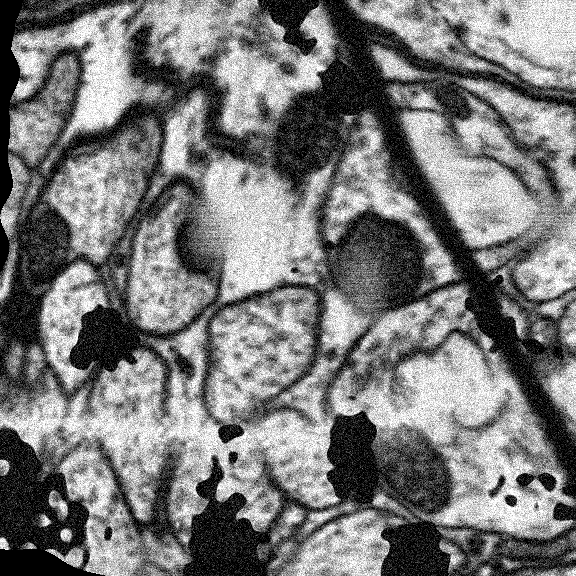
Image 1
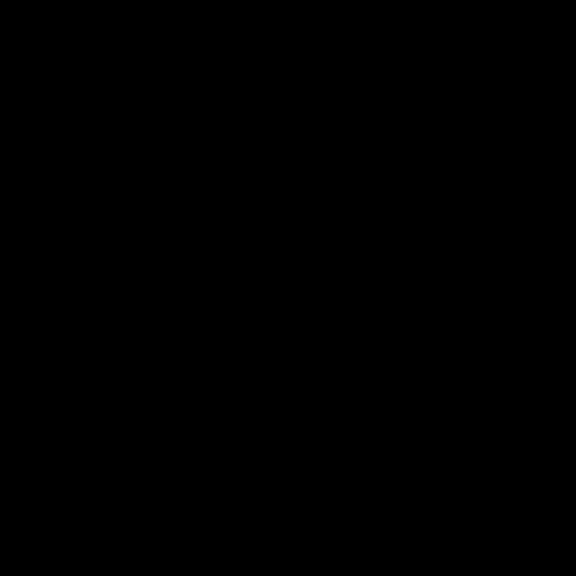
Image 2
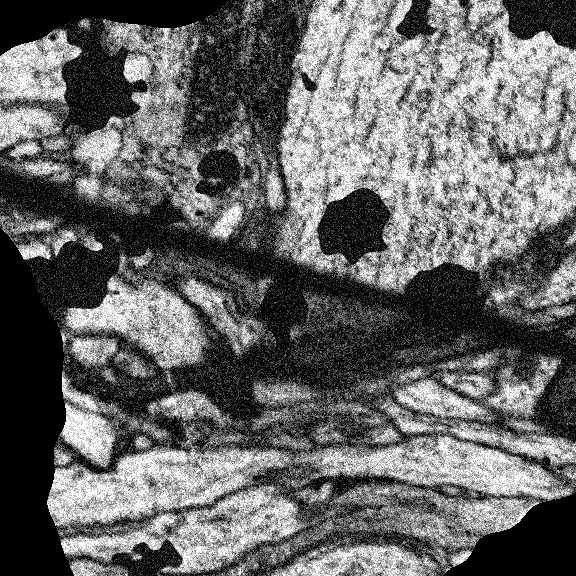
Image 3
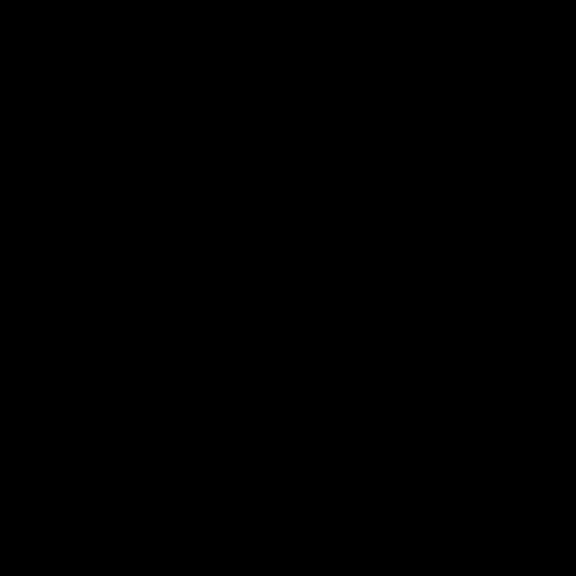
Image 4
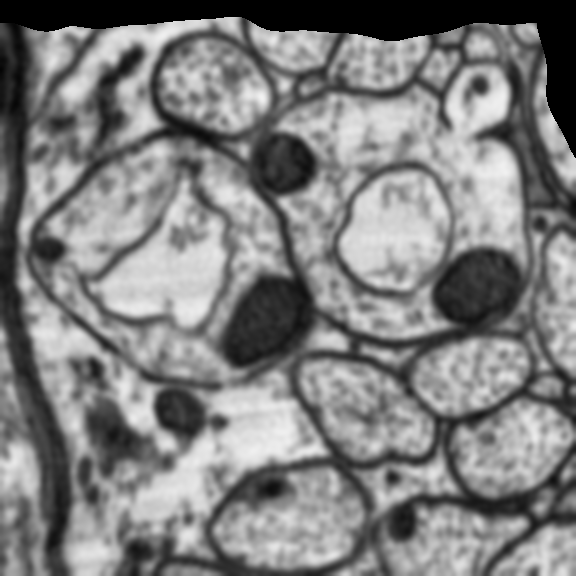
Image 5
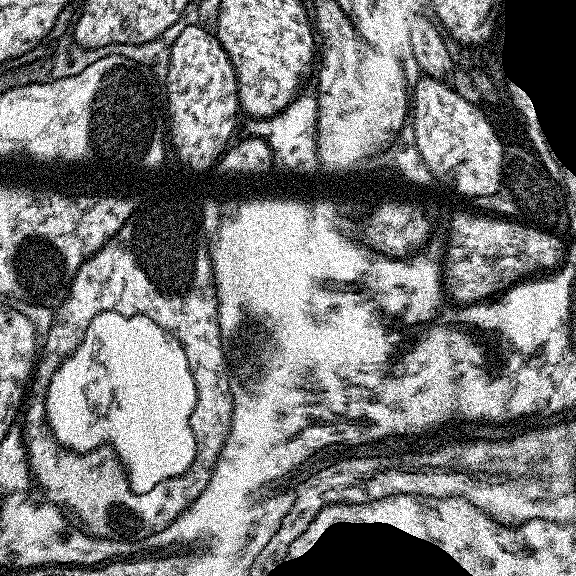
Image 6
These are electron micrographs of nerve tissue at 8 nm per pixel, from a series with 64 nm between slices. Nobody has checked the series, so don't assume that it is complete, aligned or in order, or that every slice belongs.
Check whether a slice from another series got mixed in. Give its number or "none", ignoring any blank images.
3

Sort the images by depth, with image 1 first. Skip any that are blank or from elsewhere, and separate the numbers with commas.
1, 6, 5

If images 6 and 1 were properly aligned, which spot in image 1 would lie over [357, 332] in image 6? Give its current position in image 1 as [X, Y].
[239, 89]

